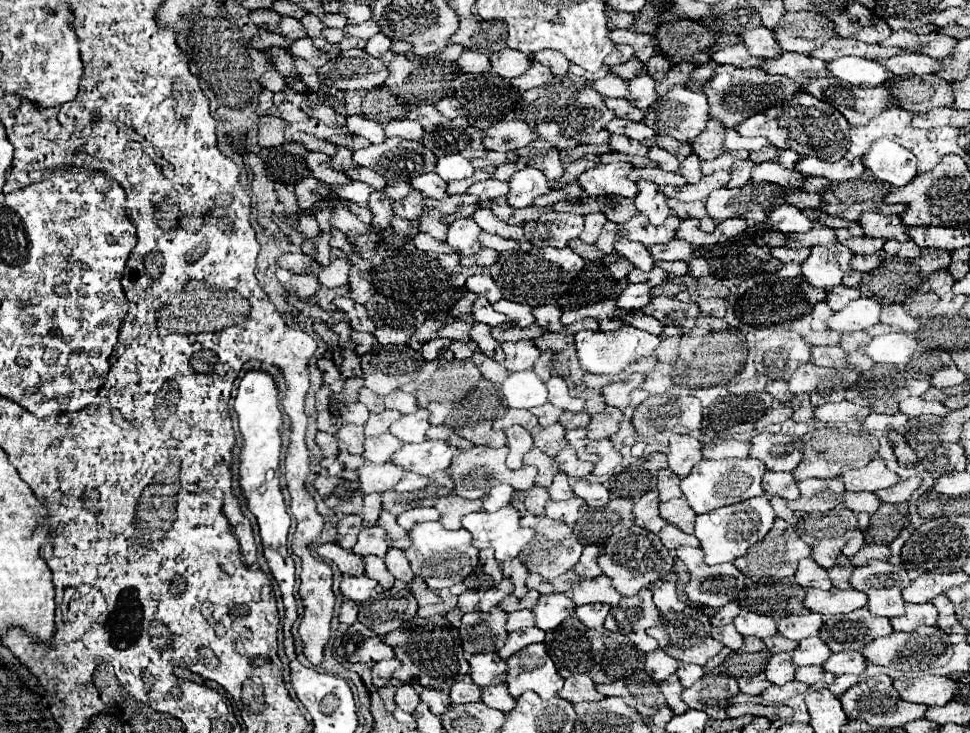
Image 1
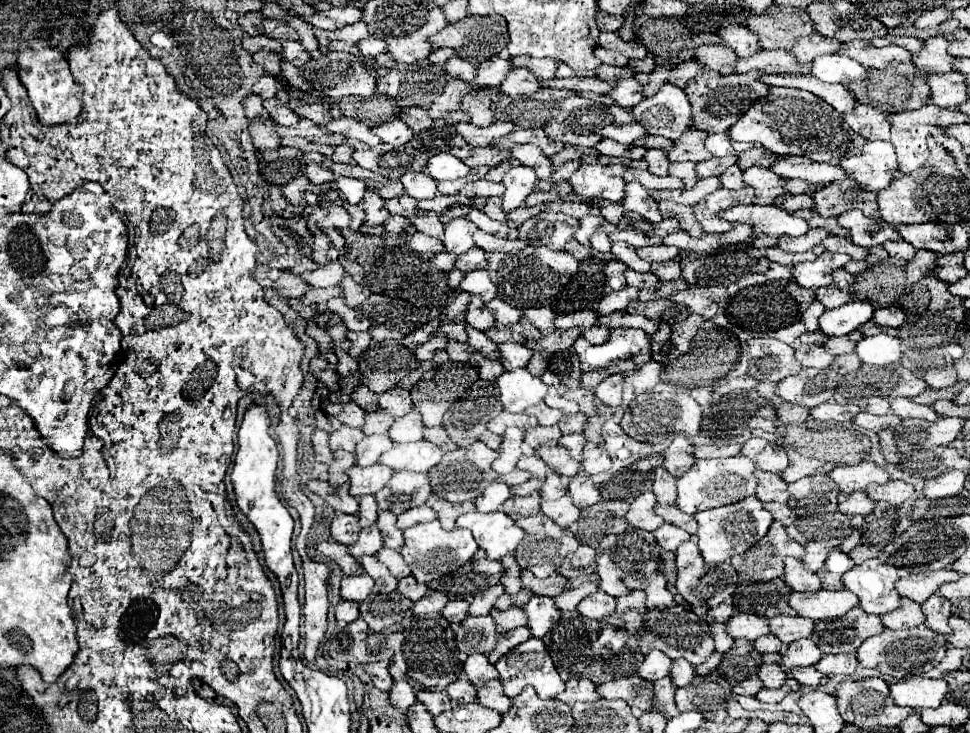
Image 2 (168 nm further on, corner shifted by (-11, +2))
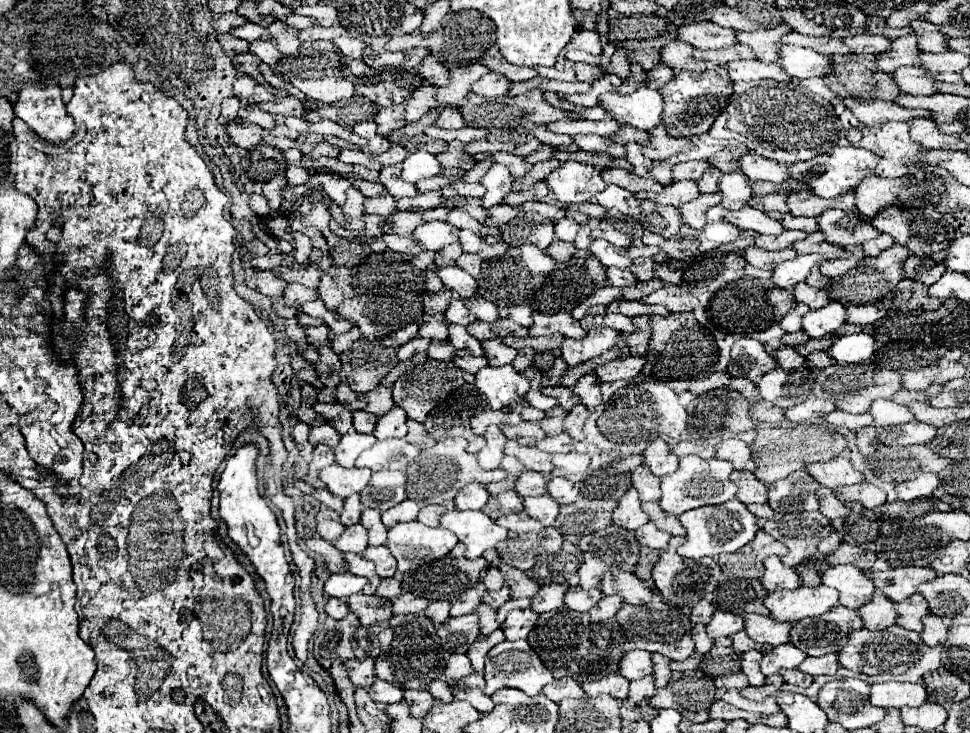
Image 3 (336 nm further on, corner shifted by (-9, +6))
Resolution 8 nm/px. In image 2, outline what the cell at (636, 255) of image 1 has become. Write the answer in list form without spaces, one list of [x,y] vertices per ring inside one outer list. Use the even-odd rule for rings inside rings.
[[[614,242],[612,244],[612,252],[616,254],[616,258],[620,262],[624,262],[628,268],[636,270],[636,272],[650,272],[650,262],[642,260],[638,254],[636,254],[636,248],[626,244],[626,242]]]

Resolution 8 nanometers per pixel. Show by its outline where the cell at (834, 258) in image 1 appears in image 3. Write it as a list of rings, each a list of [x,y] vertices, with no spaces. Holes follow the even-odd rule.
[[[806,254],[806,256],[796,256],[794,260],[788,260],[788,262],[780,262],[772,272],[772,282],[778,288],[792,290],[792,286],[802,282],[808,276],[810,268],[822,260],[824,256],[820,254]]]

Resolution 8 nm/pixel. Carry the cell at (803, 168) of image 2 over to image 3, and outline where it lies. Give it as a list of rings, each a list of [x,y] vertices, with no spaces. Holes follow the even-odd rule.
[[[744,154],[740,158],[740,170],[752,182],[758,182],[758,180],[782,182],[782,180],[786,180],[786,166],[784,164],[778,164],[774,160],[766,160],[758,154]]]

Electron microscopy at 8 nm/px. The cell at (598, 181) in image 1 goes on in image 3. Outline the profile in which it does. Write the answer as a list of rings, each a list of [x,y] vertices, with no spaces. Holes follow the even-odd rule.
[[[564,162],[560,168],[550,172],[544,182],[548,190],[554,192],[556,200],[562,204],[576,204],[590,200],[596,192],[606,188],[600,172],[594,166],[586,166],[580,162]]]

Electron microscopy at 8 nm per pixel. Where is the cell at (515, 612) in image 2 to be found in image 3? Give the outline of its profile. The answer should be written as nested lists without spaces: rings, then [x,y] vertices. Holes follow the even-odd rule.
[[[478,604],[476,608],[476,614],[480,618],[480,634],[490,634],[498,628],[498,622],[496,622],[496,610],[488,608],[486,604]]]

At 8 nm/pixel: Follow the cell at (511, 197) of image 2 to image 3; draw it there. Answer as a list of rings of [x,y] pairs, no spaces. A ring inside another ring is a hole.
[[[492,164],[490,170],[482,176],[480,184],[486,188],[486,194],[480,200],[482,208],[502,204],[502,198],[512,190],[512,176],[502,168],[502,164]]]

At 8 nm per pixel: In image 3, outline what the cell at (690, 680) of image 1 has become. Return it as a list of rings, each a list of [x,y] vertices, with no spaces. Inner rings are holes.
[[[652,654],[652,664],[654,664],[652,676],[654,676],[656,688],[664,688],[668,684],[668,680],[670,680],[670,668],[668,668],[670,660],[662,658],[660,654]]]

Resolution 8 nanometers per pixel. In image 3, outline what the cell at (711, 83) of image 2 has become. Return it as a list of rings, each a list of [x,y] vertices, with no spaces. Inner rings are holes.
[[[724,68],[710,70],[704,74],[696,72],[678,72],[668,84],[660,88],[660,94],[664,98],[664,112],[662,112],[662,124],[666,126],[666,134],[672,138],[682,136],[700,136],[710,130],[716,116],[726,108],[726,100],[730,100],[732,82],[728,78],[728,72]]]

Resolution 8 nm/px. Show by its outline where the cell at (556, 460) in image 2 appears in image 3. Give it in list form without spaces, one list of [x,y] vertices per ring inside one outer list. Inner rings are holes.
[[[508,440],[506,446],[504,446],[504,452],[516,456],[516,458],[526,466],[526,470],[536,470],[536,472],[546,474],[546,472],[550,472],[550,470],[554,468],[552,462],[550,462],[550,454],[546,454],[546,452],[542,452],[542,450],[538,450],[538,448],[518,446],[516,442]]]

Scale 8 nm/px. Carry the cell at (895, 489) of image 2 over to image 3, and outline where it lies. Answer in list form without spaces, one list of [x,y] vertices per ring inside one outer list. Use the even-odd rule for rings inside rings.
[[[868,482],[834,488],[834,494],[842,502],[858,502],[864,508],[876,508],[876,506],[886,502],[886,492],[882,492],[880,488],[876,488],[876,486],[868,484]]]

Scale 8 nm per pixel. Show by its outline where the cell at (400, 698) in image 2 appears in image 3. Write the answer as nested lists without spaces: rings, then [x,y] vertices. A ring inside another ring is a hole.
[[[376,680],[370,686],[368,694],[374,702],[382,702],[382,704],[394,704],[394,702],[402,700],[402,690],[398,690],[394,684],[384,682],[384,680]]]

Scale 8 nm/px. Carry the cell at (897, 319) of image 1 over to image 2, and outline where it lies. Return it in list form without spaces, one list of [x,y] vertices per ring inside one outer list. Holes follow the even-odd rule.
[[[888,306],[888,308],[880,308],[874,312],[874,318],[872,318],[876,324],[880,326],[902,326],[906,322],[906,314],[902,312],[902,308],[896,308],[896,306]]]

